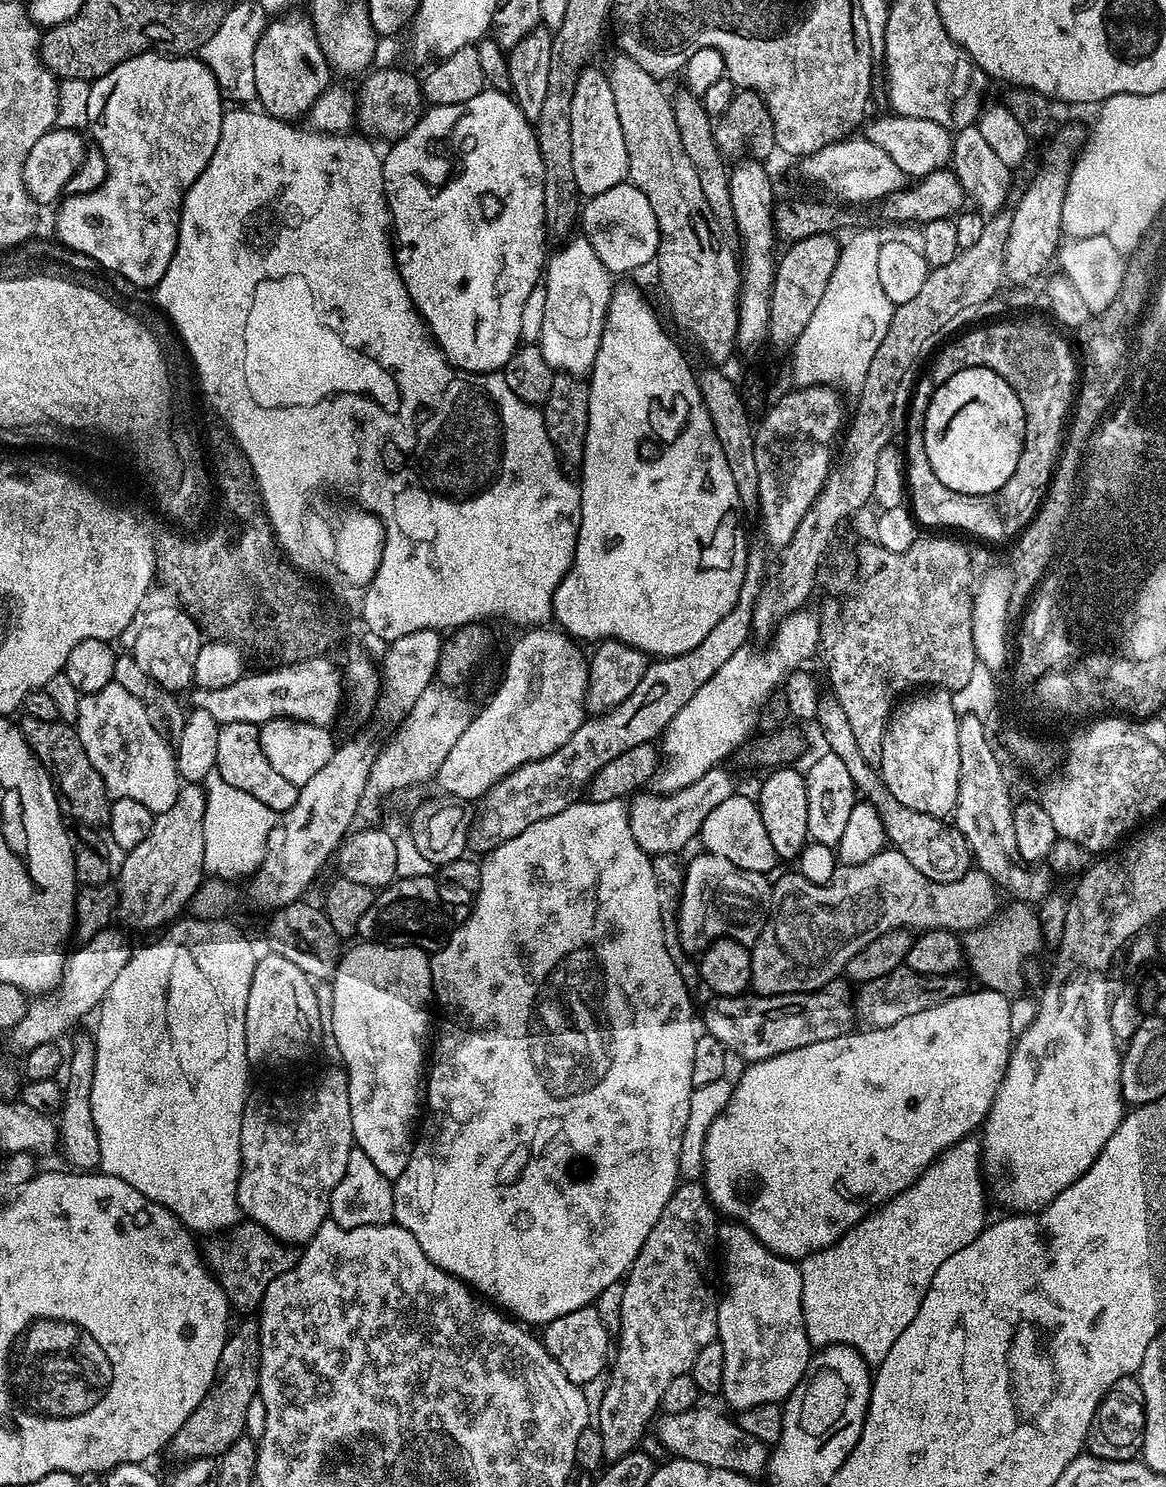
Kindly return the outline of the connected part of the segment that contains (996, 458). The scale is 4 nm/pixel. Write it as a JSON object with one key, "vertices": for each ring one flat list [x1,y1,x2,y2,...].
{"vertices":[[970,368,962,370,958,374,954,374,945,384,936,386,936,392,933,394,929,409,926,410,925,416,925,446,927,457,930,458,930,466,933,467,934,474,938,476,940,483,949,487,958,494,984,495,990,494,992,491,998,490,999,487,1005,486,1006,480,1014,473,1018,464,1019,454,1023,450,1024,438,1019,435,1020,419,1024,417,1022,404,1018,400,1018,394,1007,384,994,370,986,368]]}

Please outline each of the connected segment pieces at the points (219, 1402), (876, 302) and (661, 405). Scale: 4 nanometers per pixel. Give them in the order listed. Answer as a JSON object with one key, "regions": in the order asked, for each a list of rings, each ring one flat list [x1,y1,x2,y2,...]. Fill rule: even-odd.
{"regions":[[[244,1318,240,1325,228,1333,228,1341,222,1346,222,1358,218,1358,216,1380,210,1386,206,1398,182,1422,178,1434,174,1434,170,1452,187,1462,200,1457,219,1457,230,1445,245,1435,246,1408,260,1391,260,1326,255,1319]],[[872,226,861,227,849,235,853,236,848,241,843,241,838,266,834,266,834,274,830,274,832,284,826,282,828,292,822,293,822,299,814,310,816,316,812,315,807,325,812,328,812,332,808,332,808,356,804,356,804,372,808,372,808,380,819,380,821,384,829,386,834,386,836,381,840,380,835,386,837,389,859,390,864,384,860,376,866,378,866,370,870,370,870,362,874,359,874,350,878,350,882,338,886,338,884,324,890,326,892,321,888,317,888,306,892,302,890,298,884,300,886,293,878,282,877,263,882,236,874,229]],[[617,283,612,289,610,306,604,319,602,342,586,380,590,414,584,443,584,463,578,473,580,525,576,535,576,549,572,565,552,595,552,616,557,620,555,623,577,642,621,640,629,649,652,658,680,656,694,650,694,646,698,646,698,642,702,642,702,638,706,638,706,634,710,634,710,630,714,630,714,626,726,618,724,604,732,608,736,604,732,601,732,580,744,580,744,565,750,544,744,541,744,532,740,529,742,509,738,486,734,486,730,462,726,462,726,454,722,454,718,434,714,434,714,426,696,385,696,378,697,373,694,368,692,372,683,350,664,333,651,302,634,285]]]}

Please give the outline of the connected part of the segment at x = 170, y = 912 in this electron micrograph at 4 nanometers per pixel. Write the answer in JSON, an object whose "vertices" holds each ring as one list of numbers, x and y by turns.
{"vertices":[[181,783,178,798,174,798,174,806,170,810,155,813,150,826,150,834,138,842,138,846,127,849,124,861,118,864,119,905,118,920,125,924,125,929,133,928,136,932,152,932,163,929,173,923,181,915,180,912,192,903,192,896,200,889,205,879,204,870,204,819,206,818,206,794,199,783]]}

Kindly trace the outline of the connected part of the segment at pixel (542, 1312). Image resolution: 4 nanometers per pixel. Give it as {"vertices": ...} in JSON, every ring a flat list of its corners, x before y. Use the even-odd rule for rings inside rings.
{"vertices":[[585,799,583,802,577,802,571,804,566,810,560,812,560,818,546,818,540,822,540,826,566,826,566,846,562,844,556,844,558,848,554,850,554,860,558,858,558,862,552,862,552,864,546,864,542,856,548,856,550,850,548,846,542,846,542,844,548,844,540,838,542,832,530,830,530,826,526,826,526,834,522,834,522,840,518,844,514,844,514,856,516,856,516,862,520,862,524,868,528,866,534,866,534,868,540,868,542,872,546,872,548,876,550,874,558,874,560,872,560,864,564,858,568,858,568,854,574,850,576,842,580,846,580,856,582,856,582,862,588,866,598,866,598,872,602,874,610,874,610,880,624,890,628,888,628,908,624,910,622,908,622,920,620,924,624,926,624,934,618,934,620,936,620,942,594,942,594,940,582,940,582,934,556,934,556,936,546,936,546,928,538,928,534,926,534,920,536,920,536,912,538,908,514,908,514,896,512,894,496,894,496,872,504,874,512,874,512,843,507,840,502,842,493,852,487,853,483,857,480,864,480,888,476,891,476,899,471,905,470,911,472,913,468,916,468,921,465,922,461,928,456,928,452,932,452,937,444,944,444,949,441,952,432,952,430,959,432,961,432,995,434,997,434,1004,440,1007,440,1029,435,1029,434,1043,430,1048,430,1067,426,1072,426,1115,424,1120,424,1133,419,1133,418,1139,413,1143,412,1153,410,1154,410,1162,406,1162,406,1170,402,1170,402,1174,393,1183,392,1193,394,1194,394,1214,392,1215,393,1221,400,1224,406,1230,410,1230,410,1234,414,1234,414,1238,418,1238,418,1246,422,1246,422,1254,426,1254,426,1258,430,1258,430,1262,434,1262,434,1266,438,1266,444,1272,448,1272,457,1280,470,1282,471,1287,475,1289,481,1297,487,1298,489,1301,495,1302,501,1309,507,1310,517,1321,523,1322,525,1325,543,1326,549,1324,554,1318,562,1318,562,1314,570,1314,570,1310,582,1310,589,1307,599,1296,602,1294,602,1290,606,1290,606,1286,611,1284,620,1284,624,1277,627,1276,630,1269,632,1269,632,1263,634,1258,638,1258,638,1250,642,1250,642,1246,646,1242,646,1238,650,1238,650,1230,654,1230,654,1222,658,1222,658,1218,662,1218,662,1210,666,1210,666,1202,670,1202,670,1198,674,1194,678,1181,681,1179,679,1172,679,1154,682,1150,683,1132,686,1130,686,1120,690,1113,690,1098,694,1085,692,1083,692,1074,694,1072,694,1042,699,1036,702,1035,701,1029,698,1027,698,1012,692,1009,692,996,688,993,688,988,684,985,684,976,676,969,676,963,678,963,677,957,672,956,668,952,668,947,664,945,664,921,662,919,662,913,660,910,660,893,662,891,660,883,656,881,656,875,654,874,654,866,652,865,652,856,649,853,644,852,638,842,635,841,635,836,631,832,631,822,629,820,629,805,625,803,623,799,610,800,608,802,594,802,590,799],[502,902,506,904,504,908,508,908,510,916,508,920,502,920]]}

